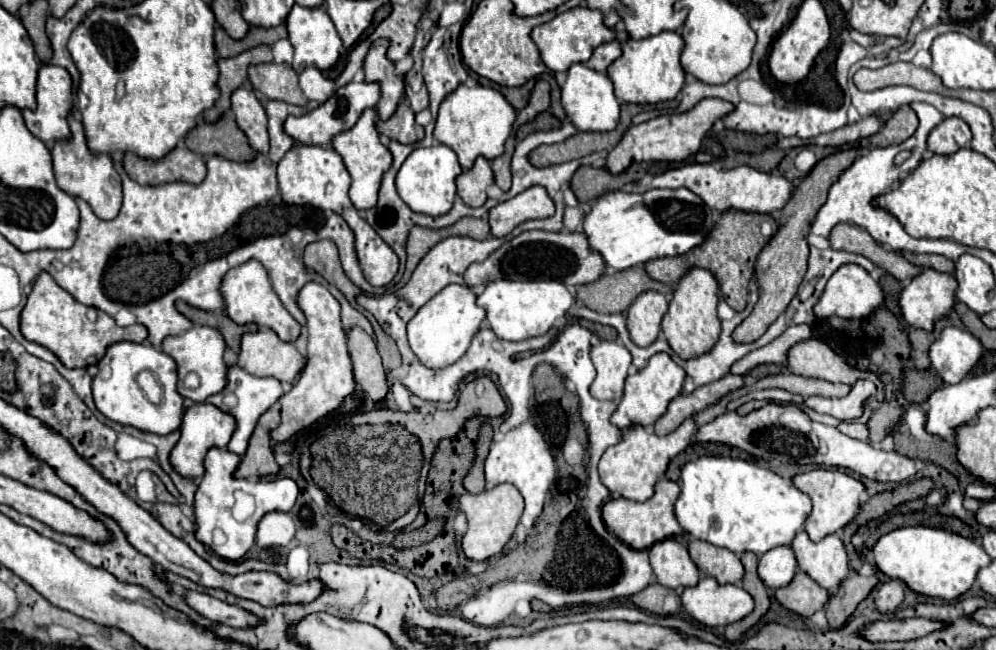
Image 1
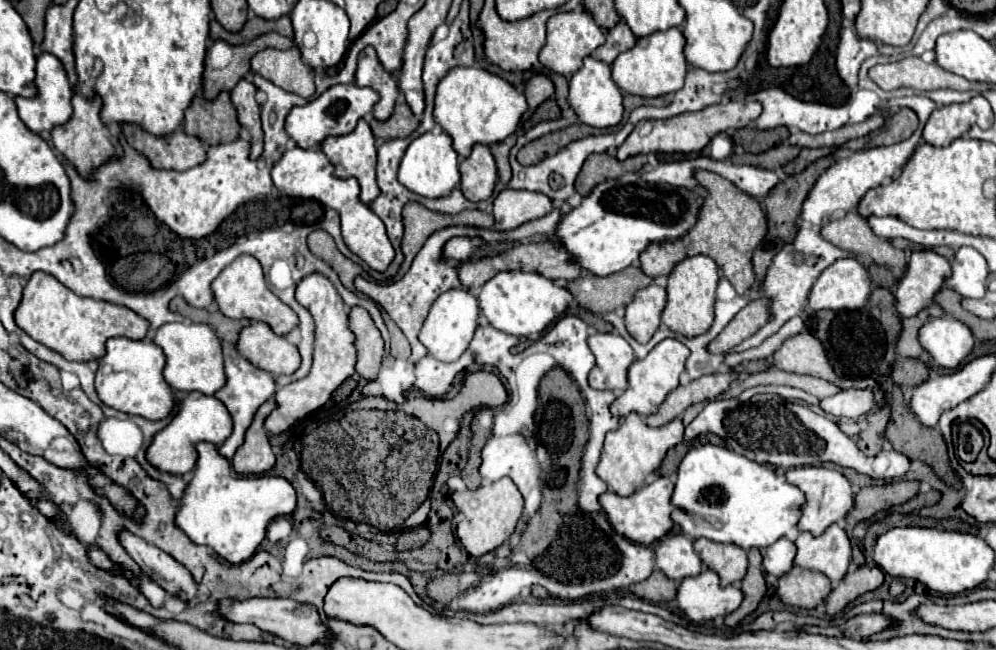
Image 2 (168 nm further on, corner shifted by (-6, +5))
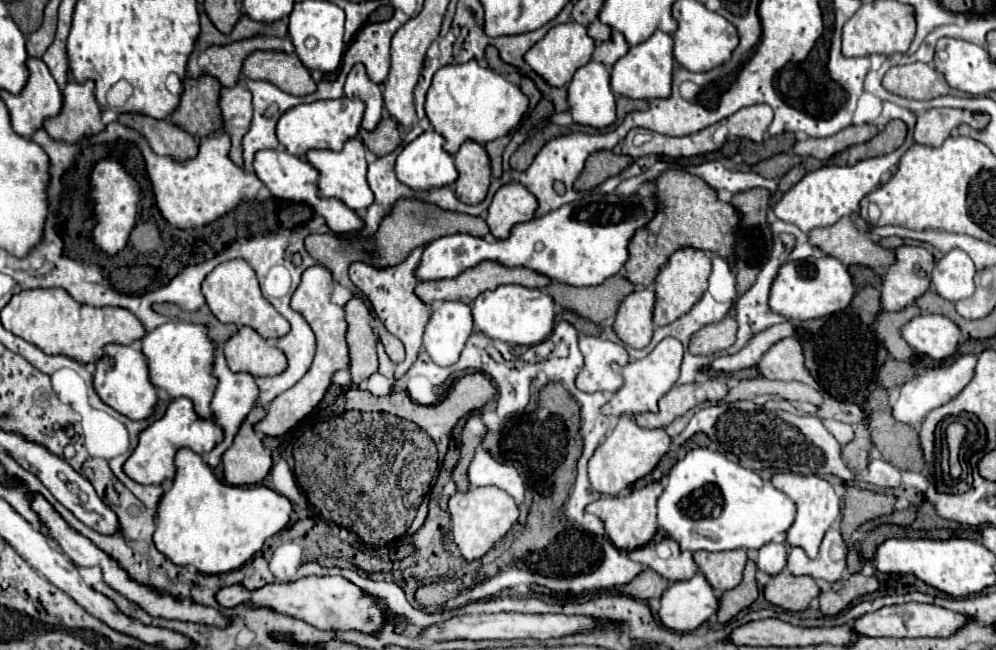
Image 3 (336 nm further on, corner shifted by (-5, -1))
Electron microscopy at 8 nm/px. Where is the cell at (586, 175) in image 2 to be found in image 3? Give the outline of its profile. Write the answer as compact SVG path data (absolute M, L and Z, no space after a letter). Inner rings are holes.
M600 150L588 156L582 174L578 176L578 180L574 182L576 190L592 190L594 186L602 184L604 180L608 180L610 176L620 174L626 166L630 166L632 158L630 156L622 156L622 154L614 154L612 150Z

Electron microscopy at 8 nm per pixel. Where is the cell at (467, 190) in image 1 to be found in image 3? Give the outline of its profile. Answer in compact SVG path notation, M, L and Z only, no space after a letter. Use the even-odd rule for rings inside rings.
M464 142L460 150L454 154L454 164L458 170L458 178L454 182L454 190L458 200L464 204L480 204L486 198L490 186L490 160L482 144Z

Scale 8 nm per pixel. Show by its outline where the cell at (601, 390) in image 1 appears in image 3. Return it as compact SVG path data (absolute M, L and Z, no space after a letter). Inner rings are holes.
M580 334L578 346L584 354L584 366L576 376L576 388L582 392L616 392L622 386L620 368L628 364L626 348L586 334Z

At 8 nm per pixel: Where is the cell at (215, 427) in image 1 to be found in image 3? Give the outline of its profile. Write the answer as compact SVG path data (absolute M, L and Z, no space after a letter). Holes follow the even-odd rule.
M176 398L168 404L166 414L160 420L152 422L146 430L140 432L138 444L130 458L124 462L122 470L138 484L168 484L172 480L172 458L176 450L186 446L196 454L206 454L212 450L212 446L216 446L216 442L220 442L220 438L222 434L216 422L196 418L192 402L188 398Z

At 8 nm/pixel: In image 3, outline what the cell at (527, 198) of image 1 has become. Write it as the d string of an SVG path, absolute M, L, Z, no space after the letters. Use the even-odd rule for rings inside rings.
M508 182L500 186L488 208L488 226L494 238L506 238L512 226L534 218L536 198L520 182Z

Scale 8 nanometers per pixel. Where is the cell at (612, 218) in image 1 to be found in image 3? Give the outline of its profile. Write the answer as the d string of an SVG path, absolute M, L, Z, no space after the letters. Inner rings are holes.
M642 186L630 196L588 194L582 200L564 204L540 218L516 224L510 236L504 240L472 238L470 234L438 238L424 248L414 276L420 282L444 280L454 278L466 268L478 266L484 260L494 260L502 266L530 268L568 286L598 286L622 270L628 258L628 242L632 234L640 226L646 226L648 218L656 214L658 204L652 202L650 192L650 186Z

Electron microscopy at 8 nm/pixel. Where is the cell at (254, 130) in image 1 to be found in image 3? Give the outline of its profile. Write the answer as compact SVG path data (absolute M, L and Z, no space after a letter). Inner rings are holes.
M240 84L220 90L220 110L222 110L222 128L230 136L230 160L240 166L242 162L242 142L244 130L252 122L252 94Z

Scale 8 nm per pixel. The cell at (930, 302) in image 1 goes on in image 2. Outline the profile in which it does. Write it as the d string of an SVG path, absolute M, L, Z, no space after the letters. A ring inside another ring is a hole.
M931 250L913 252L905 276L901 278L895 292L899 314L917 316L919 310L933 304L935 294L945 286L949 276L951 266L943 256Z

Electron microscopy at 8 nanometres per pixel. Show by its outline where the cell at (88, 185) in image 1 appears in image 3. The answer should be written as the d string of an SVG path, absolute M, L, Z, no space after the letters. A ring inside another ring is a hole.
M68 82L62 90L62 110L54 118L44 120L46 132L56 140L78 142L82 136L96 134L104 128L100 106L94 98L94 82Z

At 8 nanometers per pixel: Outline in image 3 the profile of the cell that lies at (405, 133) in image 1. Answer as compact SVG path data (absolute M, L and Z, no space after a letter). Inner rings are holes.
M384 112L384 116L382 116L382 120L378 122L376 130L366 132L366 130L360 128L360 130L358 130L358 138L360 138L362 144L364 144L370 152L374 152L378 158L390 154L390 152L392 152L396 146L400 146L400 142L402 142L398 122L396 122L390 114L386 114L386 112Z

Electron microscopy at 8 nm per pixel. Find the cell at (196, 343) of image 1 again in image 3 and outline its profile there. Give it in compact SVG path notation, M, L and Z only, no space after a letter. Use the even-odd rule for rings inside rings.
M180 320L166 322L142 338L142 354L148 362L150 382L156 388L164 388L172 398L190 398L200 418L212 418L210 400L216 390L216 378L212 376L214 346L206 336L206 326Z

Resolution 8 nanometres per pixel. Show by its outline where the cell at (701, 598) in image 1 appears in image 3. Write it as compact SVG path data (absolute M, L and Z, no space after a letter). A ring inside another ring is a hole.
M696 572L690 580L672 582L662 598L658 618L660 624L676 632L692 632L718 610L718 596L706 578Z

